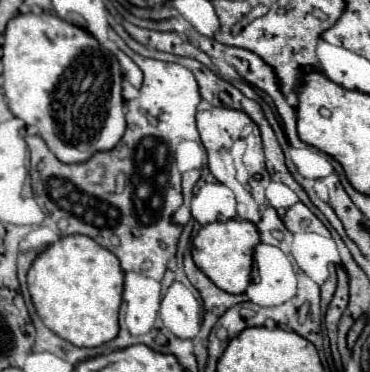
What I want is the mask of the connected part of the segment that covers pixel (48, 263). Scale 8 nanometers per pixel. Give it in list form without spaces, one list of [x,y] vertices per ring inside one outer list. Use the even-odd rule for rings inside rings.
[[[66,235],[48,245],[28,269],[34,307],[48,329],[76,347],[98,347],[118,335],[124,271],[112,251],[86,235]]]

